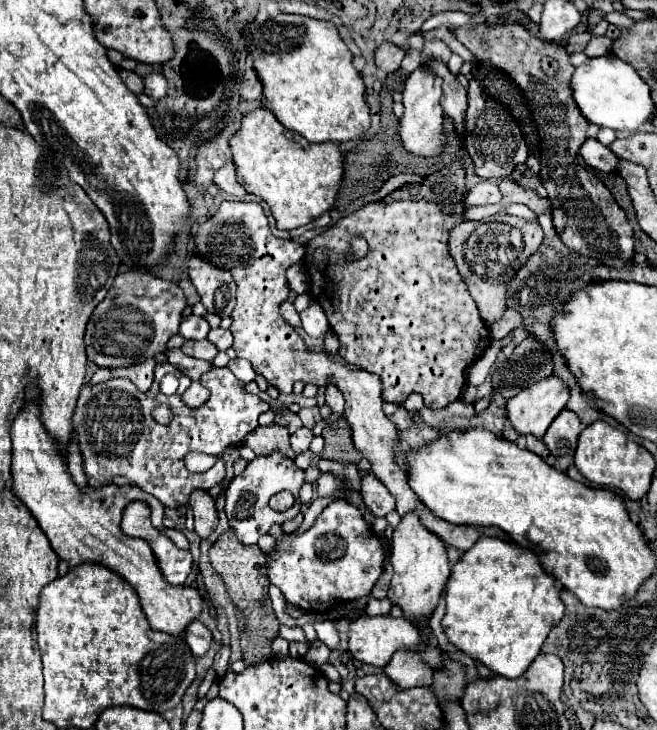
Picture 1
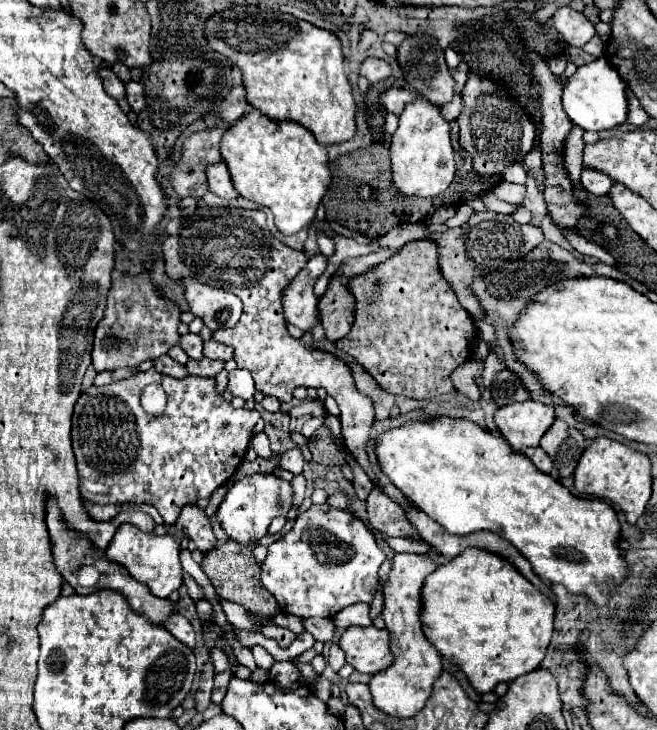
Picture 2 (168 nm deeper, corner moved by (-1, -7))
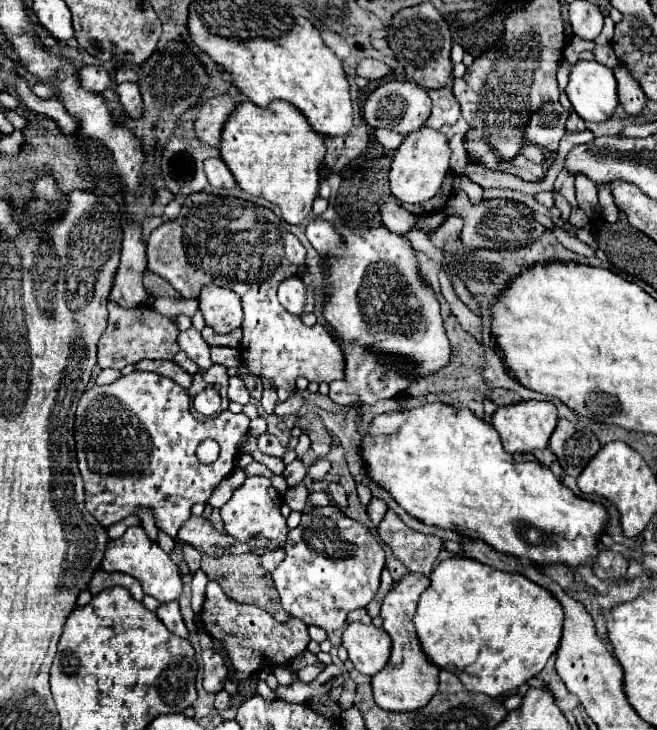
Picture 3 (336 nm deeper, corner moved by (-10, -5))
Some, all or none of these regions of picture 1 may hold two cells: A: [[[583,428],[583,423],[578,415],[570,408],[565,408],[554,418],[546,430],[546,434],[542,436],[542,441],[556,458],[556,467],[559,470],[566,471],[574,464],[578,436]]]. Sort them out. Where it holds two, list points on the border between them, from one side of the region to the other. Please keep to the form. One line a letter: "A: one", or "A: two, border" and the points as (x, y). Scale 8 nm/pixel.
A: one

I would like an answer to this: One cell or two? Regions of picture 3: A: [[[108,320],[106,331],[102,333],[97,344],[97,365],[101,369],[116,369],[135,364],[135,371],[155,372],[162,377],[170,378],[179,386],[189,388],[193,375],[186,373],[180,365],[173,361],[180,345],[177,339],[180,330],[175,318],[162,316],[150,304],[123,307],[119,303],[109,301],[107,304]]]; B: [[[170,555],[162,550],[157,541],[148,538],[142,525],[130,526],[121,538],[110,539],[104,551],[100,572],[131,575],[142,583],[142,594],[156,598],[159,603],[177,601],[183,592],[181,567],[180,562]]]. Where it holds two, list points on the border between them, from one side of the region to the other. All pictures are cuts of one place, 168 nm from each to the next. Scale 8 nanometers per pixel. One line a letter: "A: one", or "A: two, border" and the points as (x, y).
A: two, border (172, 361), (162, 358), (145, 358), (135, 364)
B: one

